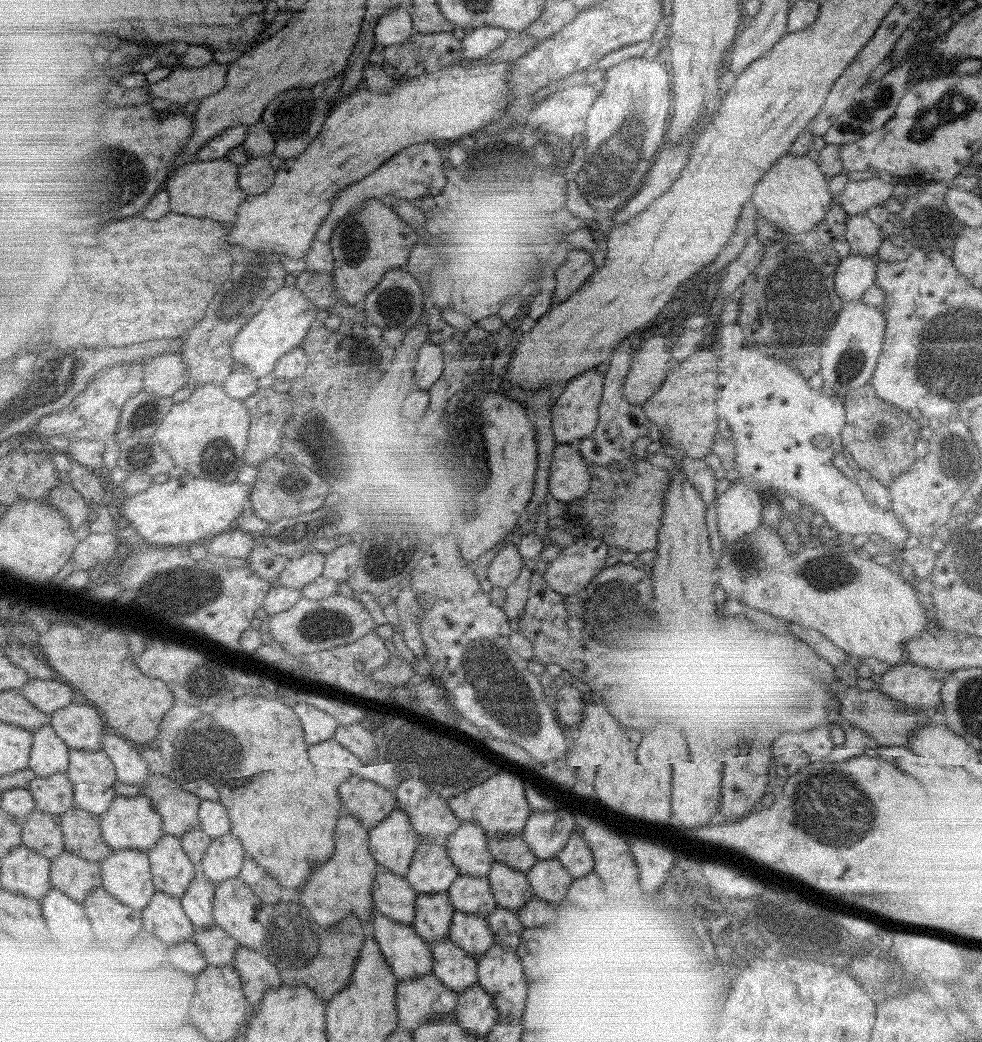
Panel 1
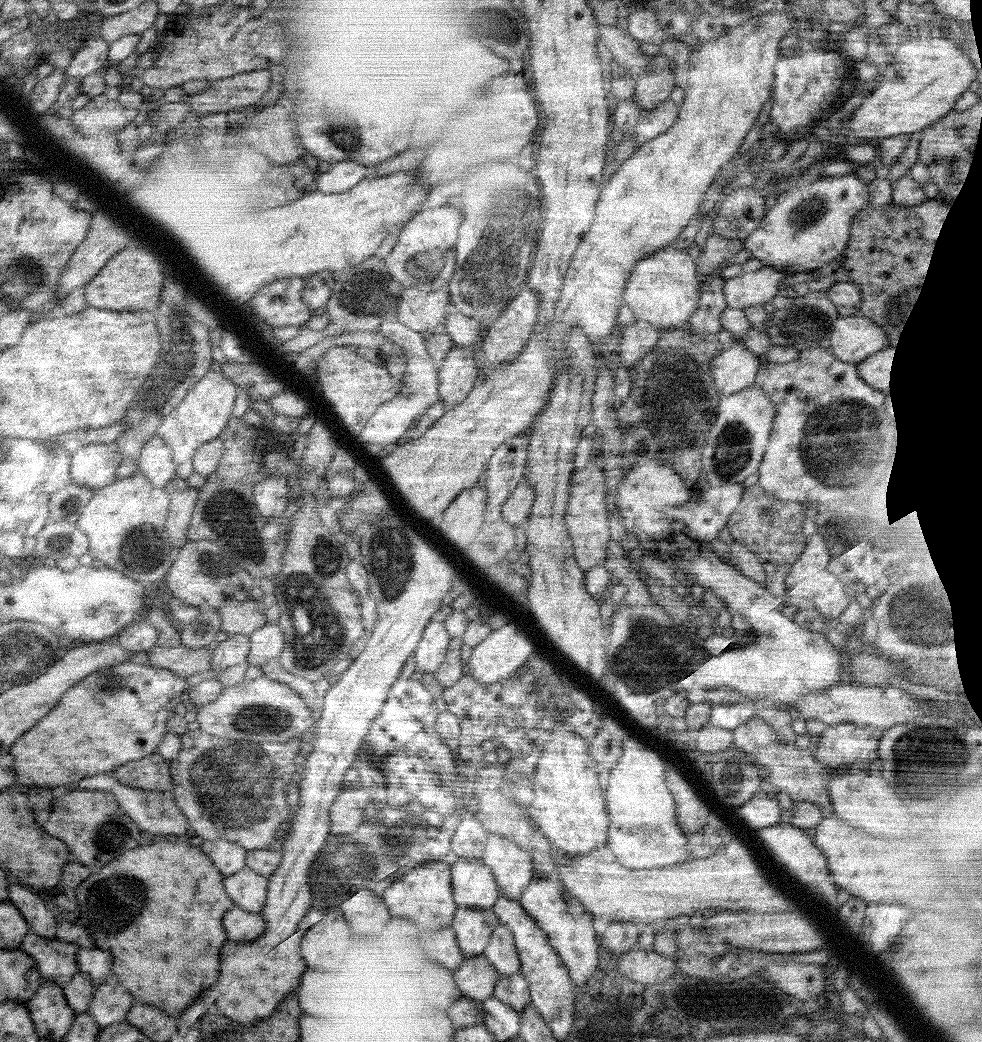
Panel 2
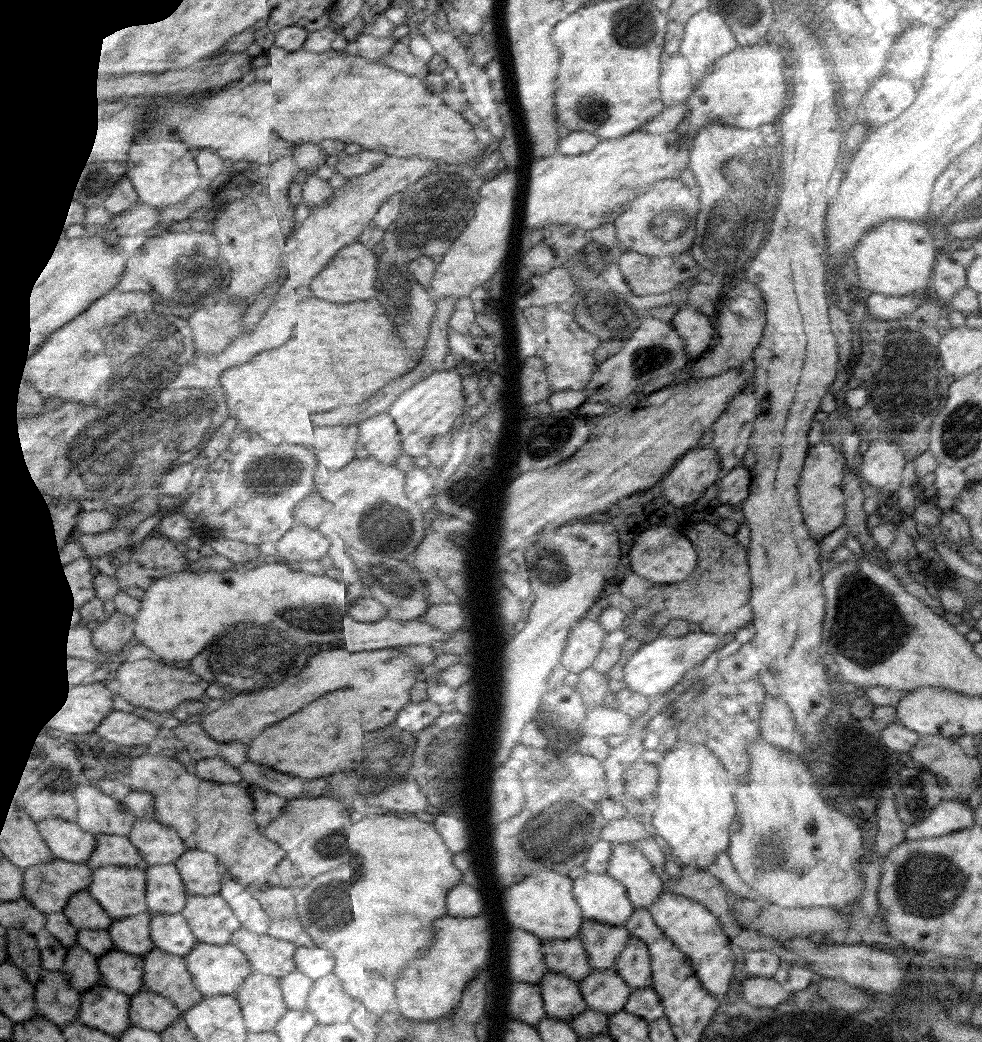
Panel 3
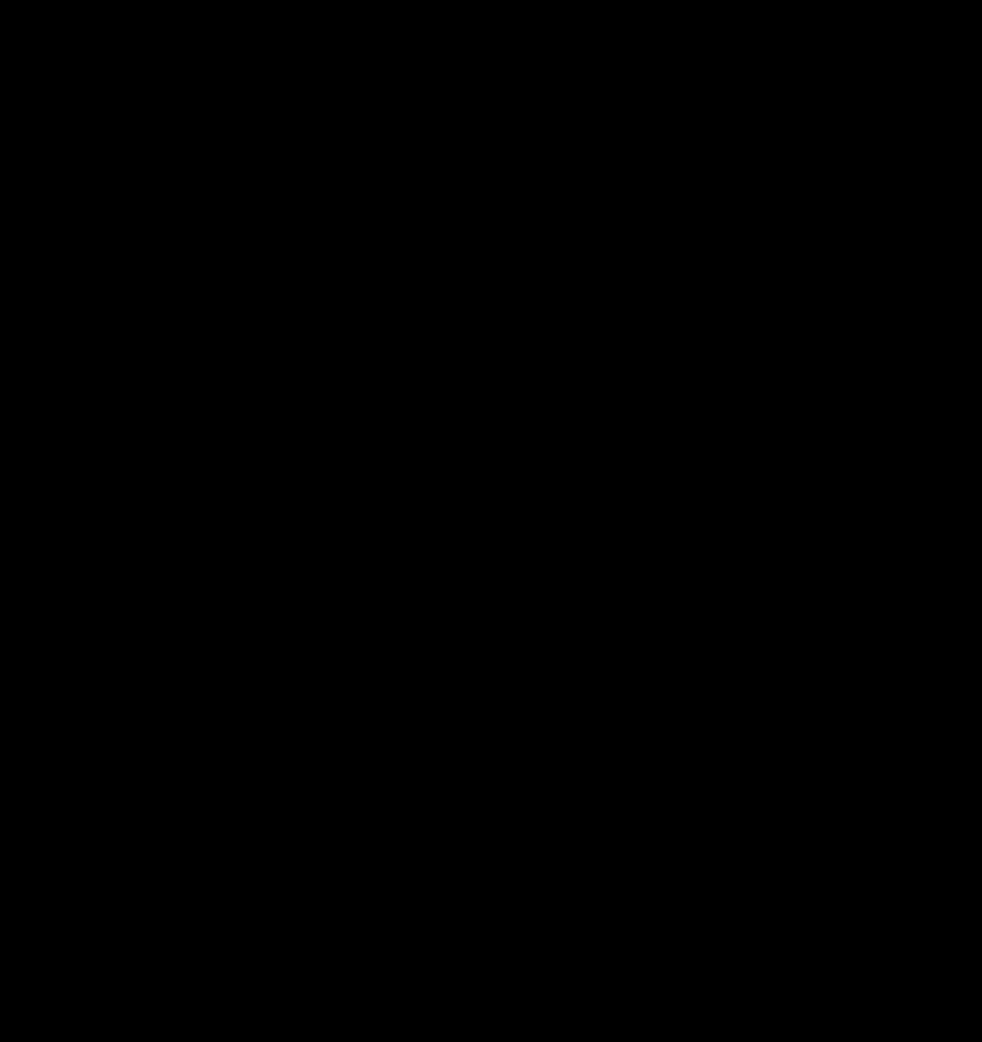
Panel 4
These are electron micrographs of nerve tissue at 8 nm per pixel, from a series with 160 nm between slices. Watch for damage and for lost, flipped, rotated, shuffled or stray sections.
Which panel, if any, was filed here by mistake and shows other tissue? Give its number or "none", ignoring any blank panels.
none

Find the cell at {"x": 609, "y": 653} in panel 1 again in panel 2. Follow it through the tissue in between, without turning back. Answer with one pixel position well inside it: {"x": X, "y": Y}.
{"x": 544, "y": 713}

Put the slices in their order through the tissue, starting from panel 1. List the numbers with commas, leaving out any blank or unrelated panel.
1, 2, 3

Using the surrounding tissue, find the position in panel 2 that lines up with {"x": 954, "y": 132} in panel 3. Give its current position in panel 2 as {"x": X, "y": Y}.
{"x": 716, "y": 142}

